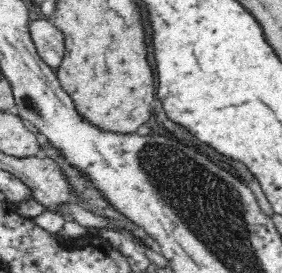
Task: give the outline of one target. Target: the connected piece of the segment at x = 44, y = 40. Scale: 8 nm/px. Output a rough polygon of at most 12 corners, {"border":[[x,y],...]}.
{"border":[[51,18],[31,22],[40,57],[58,67],[65,36]]}

